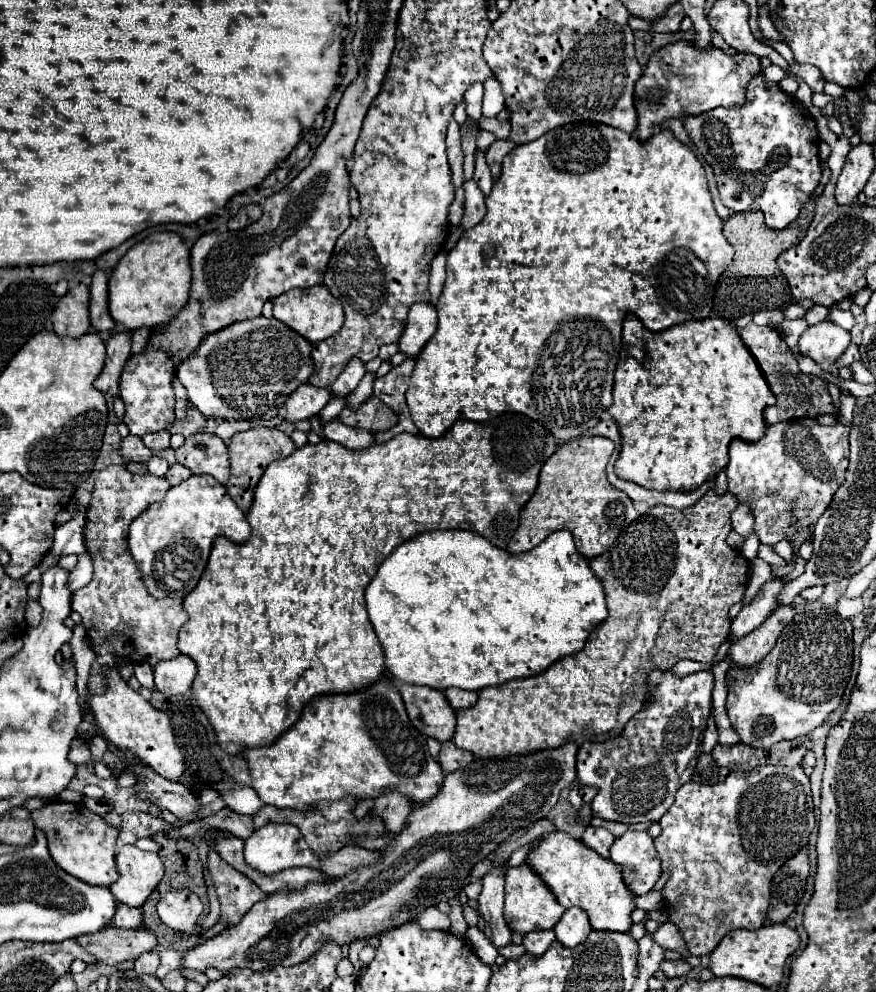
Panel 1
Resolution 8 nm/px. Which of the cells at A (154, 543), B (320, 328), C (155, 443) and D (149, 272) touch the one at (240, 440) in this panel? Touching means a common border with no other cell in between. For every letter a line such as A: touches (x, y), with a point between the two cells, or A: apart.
A: touches (234, 501)
B: apart
C: apart
D: apart

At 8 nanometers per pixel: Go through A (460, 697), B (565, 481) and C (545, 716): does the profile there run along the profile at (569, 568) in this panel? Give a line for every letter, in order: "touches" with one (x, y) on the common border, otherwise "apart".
A: touches (461, 688)
B: touches (544, 540)
C: touches (570, 654)

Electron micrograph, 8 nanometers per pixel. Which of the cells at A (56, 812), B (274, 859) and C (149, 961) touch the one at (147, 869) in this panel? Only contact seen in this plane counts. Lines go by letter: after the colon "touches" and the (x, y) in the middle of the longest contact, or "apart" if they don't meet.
A: touches (116, 870)
B: apart
C: apart

